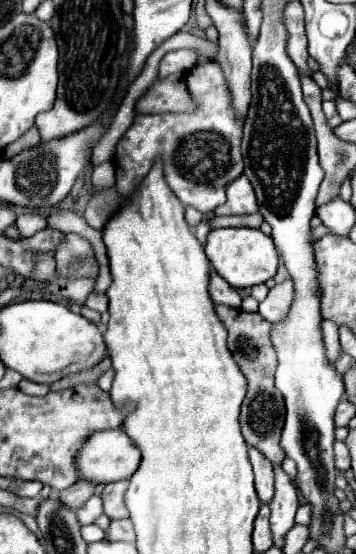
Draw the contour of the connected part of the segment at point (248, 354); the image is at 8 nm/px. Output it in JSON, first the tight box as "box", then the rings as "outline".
{"box":[215,305,285,465],"outline":[[[215,305],[215,313],[229,331],[229,341],[227,341],[229,351],[249,383],[245,401],[241,405],[241,419],[239,419],[243,437],[245,437],[247,445],[261,449],[261,453],[265,453],[265,457],[269,457],[269,461],[273,465],[277,465],[285,459],[285,453],[279,445],[281,429],[285,423],[285,403],[283,403],[283,395],[273,385],[277,357],[275,357],[275,349],[269,341],[271,323],[265,321],[259,313],[247,313],[243,309],[231,309],[225,305]]]}

